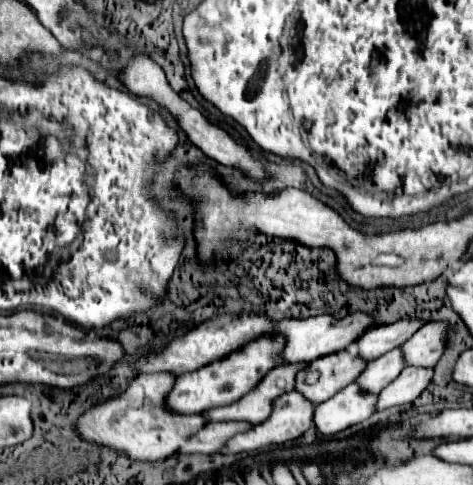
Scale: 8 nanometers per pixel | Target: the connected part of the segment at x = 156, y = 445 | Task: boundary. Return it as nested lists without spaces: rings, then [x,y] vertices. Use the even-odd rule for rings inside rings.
[[[167,372],[137,376],[129,382],[129,388],[123,394],[85,412],[77,420],[77,432],[89,442],[105,444],[133,460],[163,460],[175,454],[179,448],[183,448],[183,444],[187,444],[187,440],[195,432],[201,432],[201,428],[207,424],[201,412],[195,416],[183,416],[171,412],[165,406],[167,392],[171,392],[175,380],[177,376],[167,376]]]

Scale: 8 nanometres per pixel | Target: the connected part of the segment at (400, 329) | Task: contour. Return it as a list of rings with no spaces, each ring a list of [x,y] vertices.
[[[405,318],[405,320],[393,322],[393,324],[377,326],[377,328],[369,330],[369,332],[365,332],[357,340],[357,350],[365,360],[375,360],[375,358],[383,356],[385,352],[397,348],[399,344],[407,342],[425,324],[427,324],[427,320]]]

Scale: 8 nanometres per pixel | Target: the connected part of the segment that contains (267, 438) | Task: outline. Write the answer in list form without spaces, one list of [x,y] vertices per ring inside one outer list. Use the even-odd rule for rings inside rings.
[[[287,392],[287,394],[283,394],[281,398],[275,400],[273,414],[271,414],[265,422],[253,426],[249,432],[243,432],[243,434],[233,436],[221,452],[223,452],[223,454],[253,452],[253,450],[265,448],[265,446],[269,446],[269,444],[283,444],[283,442],[295,440],[295,438],[299,438],[307,428],[311,428],[311,412],[313,412],[313,410],[315,410],[315,404],[311,404],[311,400],[303,400],[303,396],[299,396],[299,392]]]

